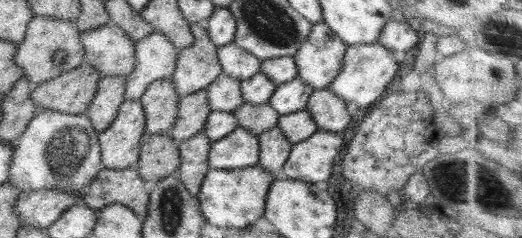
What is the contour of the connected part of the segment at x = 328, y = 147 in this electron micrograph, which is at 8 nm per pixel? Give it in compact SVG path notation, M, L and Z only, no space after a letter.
M317 130L309 138L292 145L279 178L313 184L327 182L335 156L339 156L343 146L343 140L335 136L335 132Z

